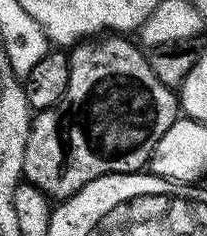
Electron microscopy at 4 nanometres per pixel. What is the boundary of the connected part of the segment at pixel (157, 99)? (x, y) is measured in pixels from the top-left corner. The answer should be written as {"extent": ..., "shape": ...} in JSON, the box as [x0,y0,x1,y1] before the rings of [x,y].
{"extent":[23,36,181,200],"shape":[[[96,36],[70,47],[69,88],[65,96],[73,98],[73,106],[69,106],[73,110],[63,112],[59,150],[25,150],[23,165],[24,179],[41,188],[41,192],[52,200],[72,198],[85,188],[85,184],[106,174],[138,175],[138,170],[152,161],[157,144],[180,117],[181,107],[176,91],[157,80],[148,55],[127,38],[130,37]]]}

